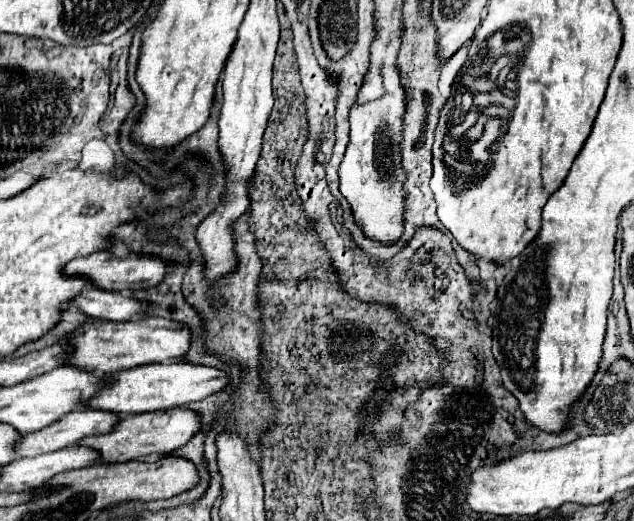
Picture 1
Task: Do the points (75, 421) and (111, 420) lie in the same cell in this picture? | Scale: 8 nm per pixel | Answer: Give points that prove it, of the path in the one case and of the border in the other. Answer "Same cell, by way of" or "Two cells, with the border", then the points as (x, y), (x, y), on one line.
Same cell, by way of (107, 418)

